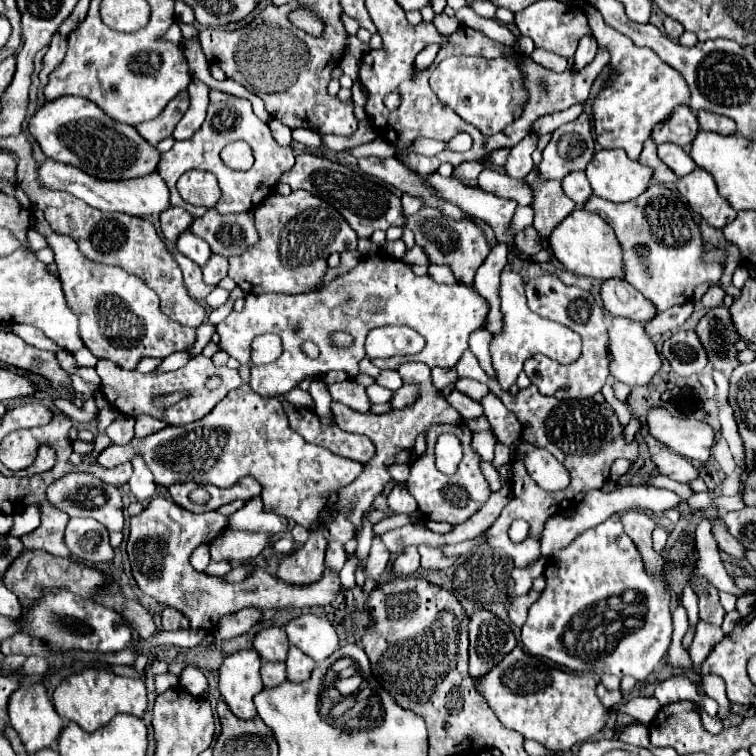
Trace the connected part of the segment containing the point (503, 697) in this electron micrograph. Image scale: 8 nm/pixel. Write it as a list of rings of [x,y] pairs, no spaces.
[[[514,647],[476,685],[502,725],[552,751],[570,751],[574,745],[594,737],[608,721],[608,709],[596,697],[594,675],[564,673],[550,667],[544,659],[526,655],[520,647]]]

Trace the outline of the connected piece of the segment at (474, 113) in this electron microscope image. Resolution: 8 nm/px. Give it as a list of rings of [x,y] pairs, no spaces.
[[[448,57],[432,71],[430,87],[444,105],[454,109],[464,121],[472,123],[476,129],[480,129],[480,133],[487,136],[502,131],[516,117],[520,117],[522,105],[526,101],[522,75],[514,57]]]

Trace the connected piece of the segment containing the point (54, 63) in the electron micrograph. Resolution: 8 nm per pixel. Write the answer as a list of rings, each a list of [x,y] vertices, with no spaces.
[[[56,33],[50,41],[46,55],[44,55],[44,65],[42,65],[42,71],[40,71],[40,85],[38,85],[38,105],[44,103],[42,87],[48,83],[48,75],[52,73],[52,69],[56,69],[60,65],[60,61],[64,61],[64,53],[66,53],[66,37]]]

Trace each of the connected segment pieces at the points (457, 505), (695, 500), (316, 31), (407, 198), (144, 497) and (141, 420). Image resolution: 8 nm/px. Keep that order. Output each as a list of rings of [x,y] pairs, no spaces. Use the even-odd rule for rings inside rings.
[[[462,423],[462,425],[434,425],[428,429],[430,431],[430,443],[428,443],[428,451],[424,457],[420,457],[410,471],[410,479],[408,479],[408,491],[414,495],[414,499],[418,501],[418,509],[420,513],[430,519],[430,521],[448,521],[450,525],[458,525],[464,523],[470,515],[474,515],[478,509],[482,509],[482,505],[488,501],[490,497],[490,485],[486,481],[486,477],[482,475],[480,463],[482,459],[476,457],[476,453],[472,453],[472,431]],[[440,433],[454,433],[464,447],[464,459],[458,467],[458,473],[454,477],[442,477],[442,473],[434,467],[434,443],[438,439]]]
[[[694,493],[688,499],[687,504],[693,511],[704,511],[710,505],[710,497],[708,497],[708,493]]]
[[[298,7],[294,11],[290,11],[288,17],[298,29],[304,29],[306,33],[312,33],[314,37],[318,37],[324,31],[324,21],[318,17],[318,13],[314,13],[308,7]]]
[[[402,193],[402,205],[404,205],[404,213],[406,213],[406,215],[412,215],[412,213],[416,213],[418,209],[424,207],[424,201],[420,201],[418,197],[412,197],[412,195],[408,195],[408,193]]]
[[[134,455],[132,457],[132,467],[134,467],[134,473],[128,481],[130,485],[130,491],[134,493],[134,497],[142,503],[148,503],[152,499],[152,493],[154,493],[154,477],[150,473],[150,469],[146,467],[144,459],[140,455]]]
[[[148,415],[136,417],[136,437],[148,437],[164,427],[166,427],[166,421],[160,421],[156,417],[148,417]]]

